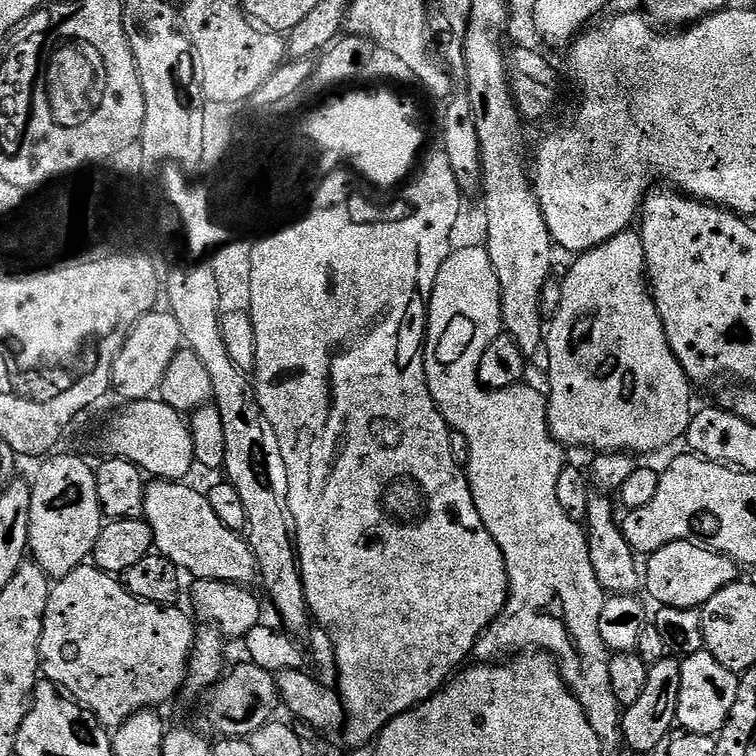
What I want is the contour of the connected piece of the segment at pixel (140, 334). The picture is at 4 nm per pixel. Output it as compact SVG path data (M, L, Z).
M153 310L145 314L132 328L126 338L112 371L112 386L115 395L120 395L124 402L147 400L155 397L160 390L160 383L170 370L170 362L179 354L184 344L184 335L171 311Z

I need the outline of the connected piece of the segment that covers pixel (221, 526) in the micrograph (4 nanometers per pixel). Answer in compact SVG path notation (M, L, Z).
M153 479L144 489L143 519L152 527L155 551L170 558L170 562L177 564L189 577L197 580L229 580L232 584L245 586L251 585L252 579L257 579L258 565L252 553L252 545L237 529L226 526L226 522L214 514L214 506L210 506L207 495L191 488L188 482Z

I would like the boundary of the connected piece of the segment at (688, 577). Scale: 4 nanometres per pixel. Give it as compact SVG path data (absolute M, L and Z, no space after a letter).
M692 540L670 542L670 546L662 546L662 550L651 553L647 560L646 590L648 586L648 592L657 600L657 605L665 608L699 609L710 602L718 590L737 583L738 580L738 565L735 560Z

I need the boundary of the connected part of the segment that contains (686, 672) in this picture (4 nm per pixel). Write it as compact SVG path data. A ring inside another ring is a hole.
M708 651L683 657L676 724L685 733L715 737L726 726L730 710L734 710L739 689L740 676L726 670L726 666L722 666L722 662L718 662L718 658L711 656Z

